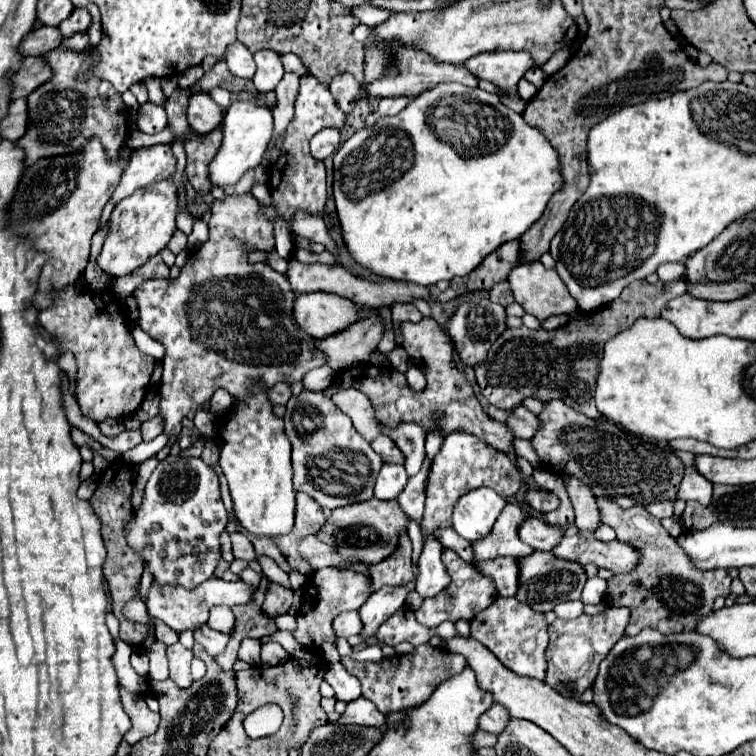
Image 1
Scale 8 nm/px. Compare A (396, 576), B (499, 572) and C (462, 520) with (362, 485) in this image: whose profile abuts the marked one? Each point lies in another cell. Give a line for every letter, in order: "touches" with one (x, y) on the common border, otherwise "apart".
A: apart
B: apart
C: apart

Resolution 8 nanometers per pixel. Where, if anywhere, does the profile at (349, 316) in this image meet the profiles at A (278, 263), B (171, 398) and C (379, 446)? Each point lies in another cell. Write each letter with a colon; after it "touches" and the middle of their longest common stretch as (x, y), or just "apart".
A: apart
B: touches (297, 323)
C: apart

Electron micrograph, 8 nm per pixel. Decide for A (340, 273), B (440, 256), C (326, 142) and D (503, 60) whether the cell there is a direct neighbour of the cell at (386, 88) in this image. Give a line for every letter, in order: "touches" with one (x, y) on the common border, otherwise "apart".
A: apart
B: touches (445, 82)
C: apart
D: touches (470, 71)

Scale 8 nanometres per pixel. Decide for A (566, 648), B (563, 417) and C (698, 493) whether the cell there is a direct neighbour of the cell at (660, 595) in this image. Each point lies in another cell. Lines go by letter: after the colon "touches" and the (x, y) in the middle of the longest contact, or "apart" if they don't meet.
A: touches (629, 614)
B: touches (621, 506)
C: apart

